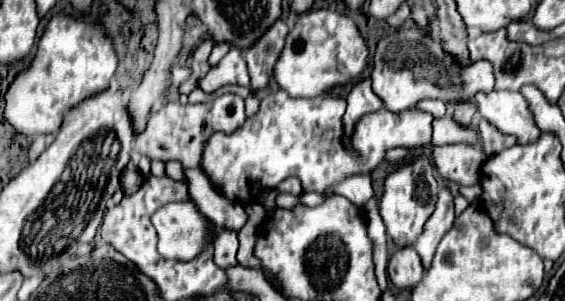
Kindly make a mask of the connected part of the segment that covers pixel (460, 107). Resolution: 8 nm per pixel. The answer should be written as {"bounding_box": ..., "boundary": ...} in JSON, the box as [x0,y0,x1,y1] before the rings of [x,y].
{"bounding_box":[453,100,477,126],"boundary":[[[461,100],[461,102],[453,102],[453,116],[461,126],[469,126],[477,114],[477,104],[469,102],[469,100]]]}

